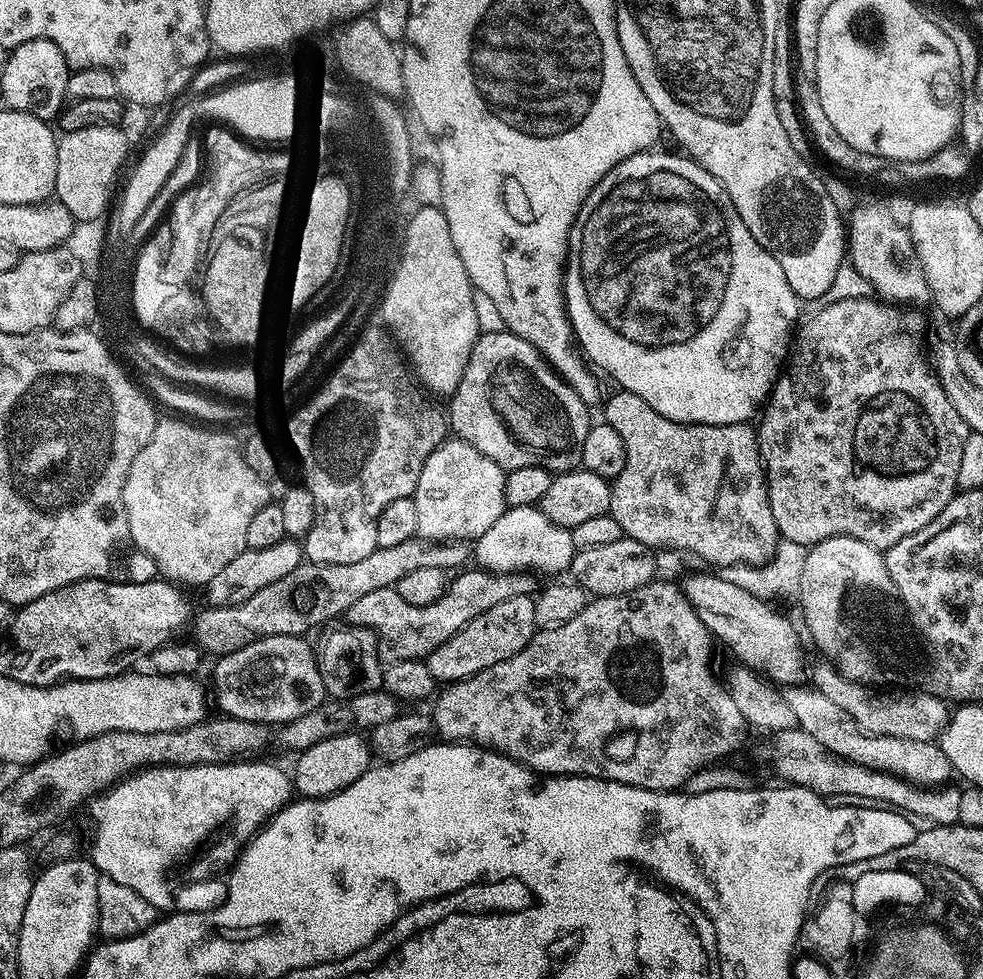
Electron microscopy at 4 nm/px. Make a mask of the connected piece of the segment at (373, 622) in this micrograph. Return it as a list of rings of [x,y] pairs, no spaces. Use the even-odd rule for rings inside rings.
[[[479,566],[473,567],[473,572],[464,570],[459,573],[457,578],[449,579],[448,588],[438,598],[438,602],[430,602],[430,606],[414,606],[411,602],[406,602],[402,594],[398,594],[395,588],[383,588],[374,590],[370,594],[364,595],[359,602],[354,602],[350,610],[346,613],[347,619],[354,624],[363,624],[376,635],[376,640],[380,644],[380,659],[385,665],[392,665],[407,660],[424,660],[433,652],[442,646],[442,642],[450,642],[466,622],[474,622],[478,614],[486,614],[486,610],[498,606],[498,602],[506,602],[506,598],[518,598],[519,596],[532,596],[537,591],[538,583],[531,571],[524,572],[494,572],[485,570]]]

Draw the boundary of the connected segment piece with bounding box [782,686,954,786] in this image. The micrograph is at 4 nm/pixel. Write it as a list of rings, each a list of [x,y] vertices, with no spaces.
[[[788,686],[782,693],[786,704],[790,706],[795,727],[810,734],[810,738],[823,746],[825,753],[855,767],[868,768],[871,772],[891,773],[921,786],[944,786],[951,781],[948,779],[953,779],[952,763],[950,758],[946,758],[939,743],[873,736],[871,732],[860,728],[858,722],[846,714],[846,710],[840,709],[831,698],[826,698],[826,694],[811,686]]]

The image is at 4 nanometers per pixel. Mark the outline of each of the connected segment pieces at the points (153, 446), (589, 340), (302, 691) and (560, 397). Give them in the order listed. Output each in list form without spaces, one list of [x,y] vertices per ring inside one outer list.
[[[184,418],[172,419],[176,420],[157,419],[150,442],[146,442],[138,458],[134,458],[130,474],[126,474],[124,509],[134,542],[154,558],[157,573],[163,579],[177,586],[206,586],[214,574],[230,566],[230,562],[234,562],[234,558],[248,547],[248,523],[254,518],[254,513],[269,504],[270,484],[265,477],[250,470],[243,451],[226,433],[220,432],[224,430],[197,426]]]
[[[656,151],[639,152],[614,166],[614,170],[610,170],[610,174],[606,174],[602,182],[594,186],[582,210],[578,210],[578,218],[570,230],[568,259],[564,269],[564,304],[568,308],[568,323],[572,326],[574,338],[583,355],[597,369],[600,367],[606,375],[613,376],[623,391],[638,394],[638,398],[654,406],[658,414],[683,424],[743,424],[761,411],[776,381],[780,379],[794,340],[794,325],[801,319],[802,301],[794,294],[794,290],[790,290],[790,282],[786,282],[782,266],[778,266],[778,262],[760,245],[754,234],[746,230],[746,222],[742,222],[734,202],[730,202],[730,194],[726,194],[720,180],[687,155],[675,156],[672,152]]]
[[[270,635],[219,657],[214,670],[214,696],[223,715],[284,726],[320,707],[326,700],[315,649],[305,637]]]
[[[507,330],[502,332],[481,332],[480,337],[474,342],[474,350],[470,350],[470,362],[466,362],[466,370],[462,374],[462,382],[458,382],[458,390],[454,390],[454,394],[447,401],[447,404],[446,416],[450,421],[451,431],[459,439],[470,442],[470,446],[474,446],[482,454],[486,454],[486,458],[498,462],[500,468],[511,470],[522,466],[542,466],[548,472],[559,474],[581,467],[582,442],[586,442],[586,434],[590,427],[590,419],[588,420],[589,405],[585,404],[582,398],[578,398],[575,390],[553,370],[551,364],[544,359],[542,353],[534,345],[526,342],[526,338],[518,338],[513,332]]]

